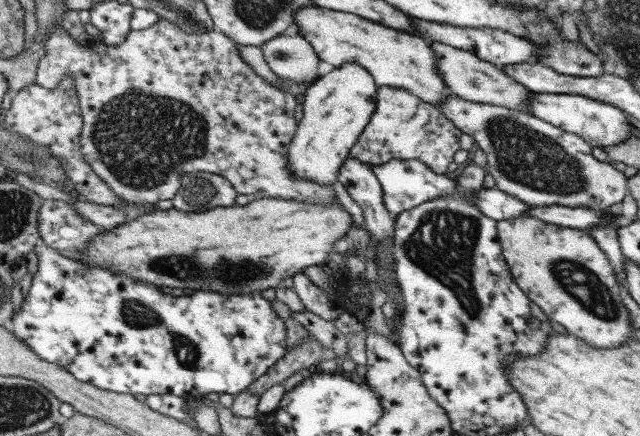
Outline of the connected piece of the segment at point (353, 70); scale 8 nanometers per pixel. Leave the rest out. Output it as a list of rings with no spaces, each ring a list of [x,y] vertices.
[[[344,63],[307,86],[303,97],[304,114],[288,147],[288,169],[299,179],[332,185],[339,168],[350,157],[350,149],[371,121],[378,85],[358,63]]]

